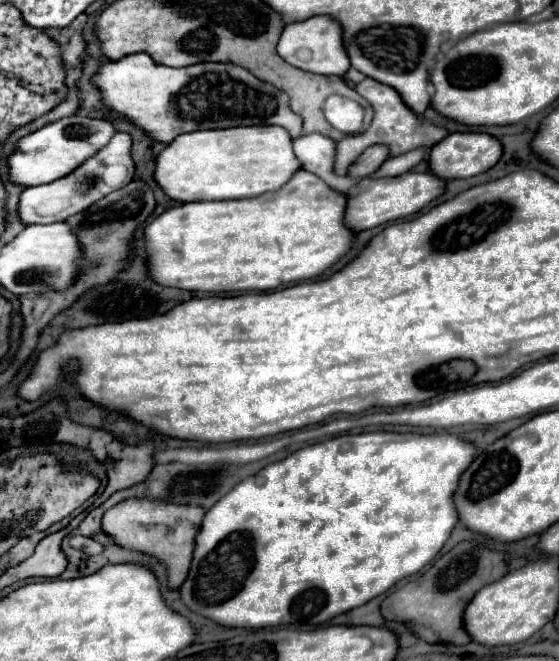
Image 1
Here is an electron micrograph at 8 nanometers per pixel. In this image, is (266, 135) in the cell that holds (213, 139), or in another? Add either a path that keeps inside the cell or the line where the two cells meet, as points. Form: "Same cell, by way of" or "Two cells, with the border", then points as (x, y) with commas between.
Same cell, by way of (213, 138)

